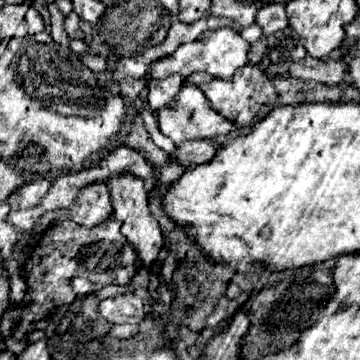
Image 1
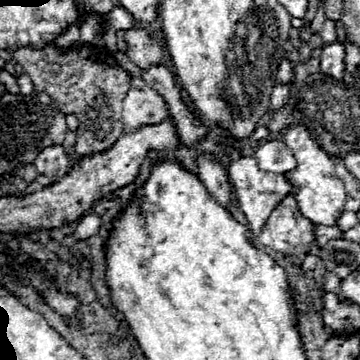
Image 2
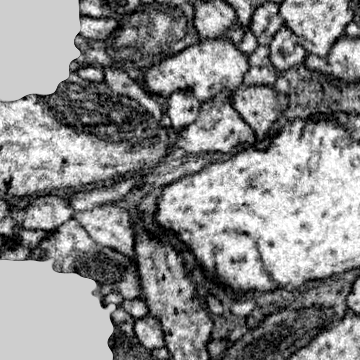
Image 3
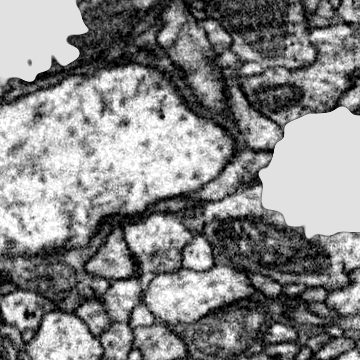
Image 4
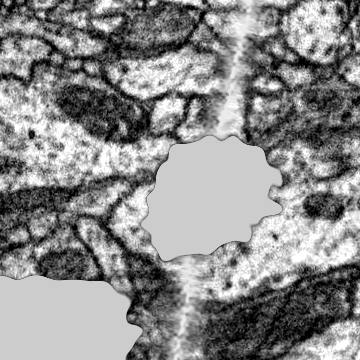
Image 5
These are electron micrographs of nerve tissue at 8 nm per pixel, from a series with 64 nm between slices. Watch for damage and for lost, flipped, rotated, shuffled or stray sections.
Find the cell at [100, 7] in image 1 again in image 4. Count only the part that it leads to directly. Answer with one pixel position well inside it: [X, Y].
[276, 332]

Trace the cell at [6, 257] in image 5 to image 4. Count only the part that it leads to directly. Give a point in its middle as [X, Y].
[296, 97]

